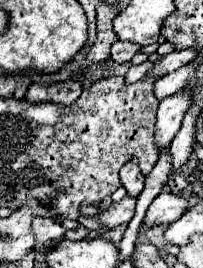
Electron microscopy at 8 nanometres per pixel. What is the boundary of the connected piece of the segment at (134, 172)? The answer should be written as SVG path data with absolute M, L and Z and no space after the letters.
M128 161L120 169L120 183L128 191L128 195L132 195L132 197L138 197L142 193L142 189L144 189L144 173L138 169L136 161Z

